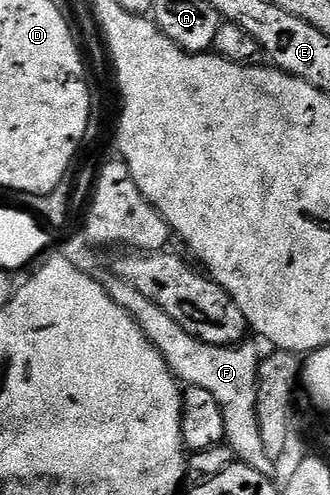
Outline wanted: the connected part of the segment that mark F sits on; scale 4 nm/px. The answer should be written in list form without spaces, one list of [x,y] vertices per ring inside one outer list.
[[[110,268],[94,270],[93,276],[101,283],[109,299],[117,303],[117,307],[129,311],[129,315],[139,324],[141,331],[145,331],[153,347],[157,347],[157,351],[163,356],[176,379],[184,386],[196,385],[205,388],[214,399],[217,399],[224,417],[225,443],[232,454],[242,464],[261,471],[261,475],[274,478],[277,465],[276,462],[265,459],[261,431],[258,430],[258,369],[261,357],[260,354],[255,354],[254,347],[247,345],[248,343],[236,346],[205,343],[189,335],[189,331],[185,331],[185,327],[177,323],[177,319],[169,319],[169,315],[165,315],[165,311],[161,311],[157,303],[153,303],[146,295],[141,295],[137,287],[125,283],[125,279],[111,272]]]

